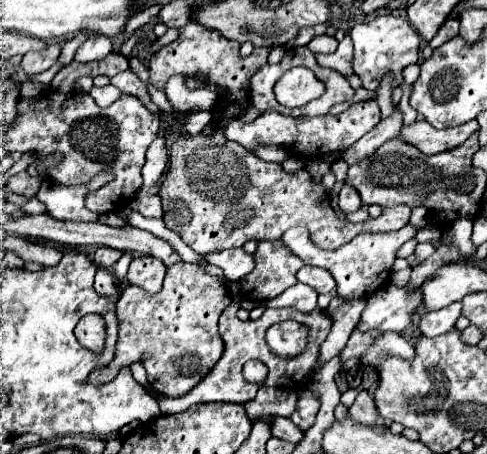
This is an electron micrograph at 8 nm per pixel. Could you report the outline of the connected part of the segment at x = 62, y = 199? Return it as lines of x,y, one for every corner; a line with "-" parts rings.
100,172
86,186
60,186
58,182
44,180
40,188
40,200
46,204
46,209
51,216
63,221
95,222
99,218
98,213
89,211
84,206
84,196
89,191
102,187
106,182
114,178
111,172

